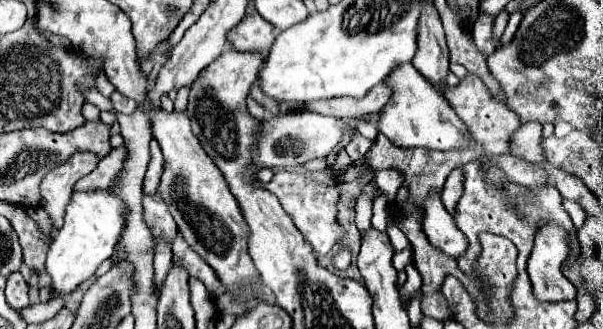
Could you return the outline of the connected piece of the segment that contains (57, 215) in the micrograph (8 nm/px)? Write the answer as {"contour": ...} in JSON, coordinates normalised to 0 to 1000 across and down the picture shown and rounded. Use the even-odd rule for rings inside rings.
{"contour":[[[124,465],[124,477],[114,477],[98,508],[85,514],[68,550],[65,568],[65,629],[81,653],[88,684],[88,714],[104,684],[104,623],[111,623],[111,599],[118,599],[118,581],[124,556],[148,532],[164,502],[161,465]]]}

